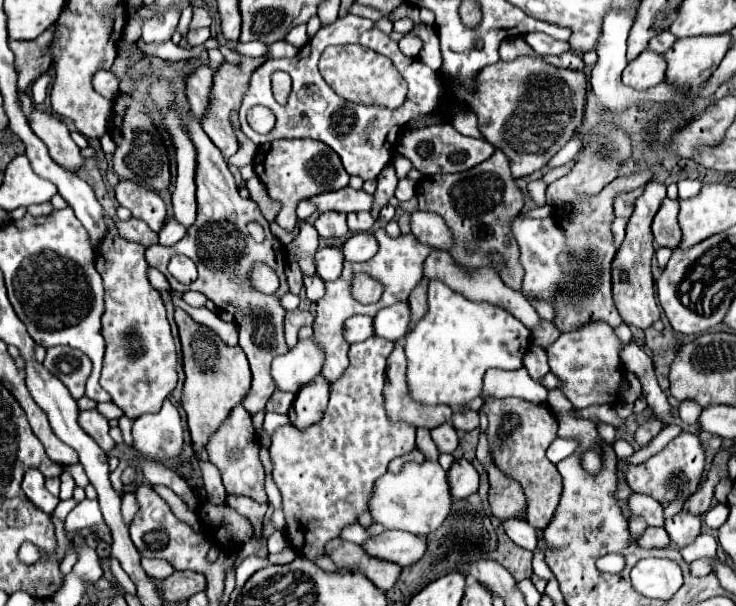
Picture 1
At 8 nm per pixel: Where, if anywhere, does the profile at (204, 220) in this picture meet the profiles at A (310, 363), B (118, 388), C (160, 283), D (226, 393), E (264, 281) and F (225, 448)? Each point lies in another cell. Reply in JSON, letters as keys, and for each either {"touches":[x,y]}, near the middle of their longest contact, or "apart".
{"A":{"touches":[270,368]},"B":{"touches":[145,257]},"C":{"touches":[162,273]},"D":{"touches":[249,370]},"E":{"touches":[266,267]},"F":{"touches":[246,410]}}

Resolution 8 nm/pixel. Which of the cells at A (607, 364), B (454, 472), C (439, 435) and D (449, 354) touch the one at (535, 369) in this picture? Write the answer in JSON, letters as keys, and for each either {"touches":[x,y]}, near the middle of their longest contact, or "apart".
{"A":{"touches":[548,360]},"B":"apart","C":"apart","D":{"touches":[524,354]}}

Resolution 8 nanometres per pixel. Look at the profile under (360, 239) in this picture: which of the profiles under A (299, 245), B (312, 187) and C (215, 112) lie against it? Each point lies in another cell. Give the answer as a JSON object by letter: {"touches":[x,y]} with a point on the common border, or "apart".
{"A":"apart","B":"apart","C":"apart"}

